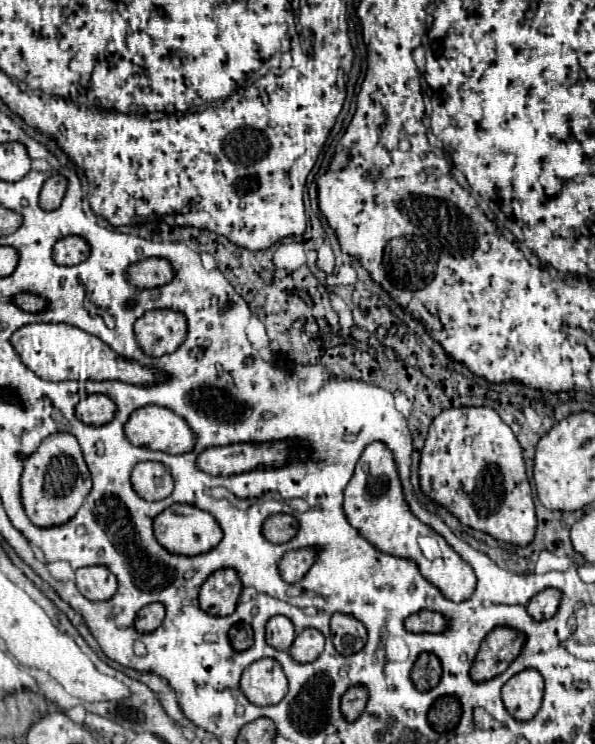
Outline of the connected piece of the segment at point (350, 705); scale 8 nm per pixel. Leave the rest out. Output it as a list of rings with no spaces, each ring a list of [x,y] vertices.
[[[351,687],[343,697],[341,697],[341,713],[347,721],[355,721],[367,703],[367,691],[363,687]]]

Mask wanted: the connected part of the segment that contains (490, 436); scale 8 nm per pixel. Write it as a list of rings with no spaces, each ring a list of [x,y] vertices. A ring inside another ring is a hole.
[[[453,407],[441,411],[433,419],[421,451],[419,483],[435,505],[445,507],[471,529],[519,547],[529,545],[535,537],[537,517],[521,445],[495,409]]]

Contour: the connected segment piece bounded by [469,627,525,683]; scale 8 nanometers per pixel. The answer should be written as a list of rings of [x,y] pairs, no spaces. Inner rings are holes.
[[[509,627],[493,629],[481,643],[481,649],[469,669],[469,677],[475,683],[489,681],[489,679],[497,677],[519,655],[523,641],[525,641],[525,637]]]

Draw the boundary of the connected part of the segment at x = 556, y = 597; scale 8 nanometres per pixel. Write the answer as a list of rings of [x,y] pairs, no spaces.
[[[547,589],[541,591],[539,595],[535,595],[529,605],[527,605],[527,613],[535,619],[535,621],[543,621],[543,619],[551,619],[557,613],[557,607],[561,603],[561,593],[555,589]]]

